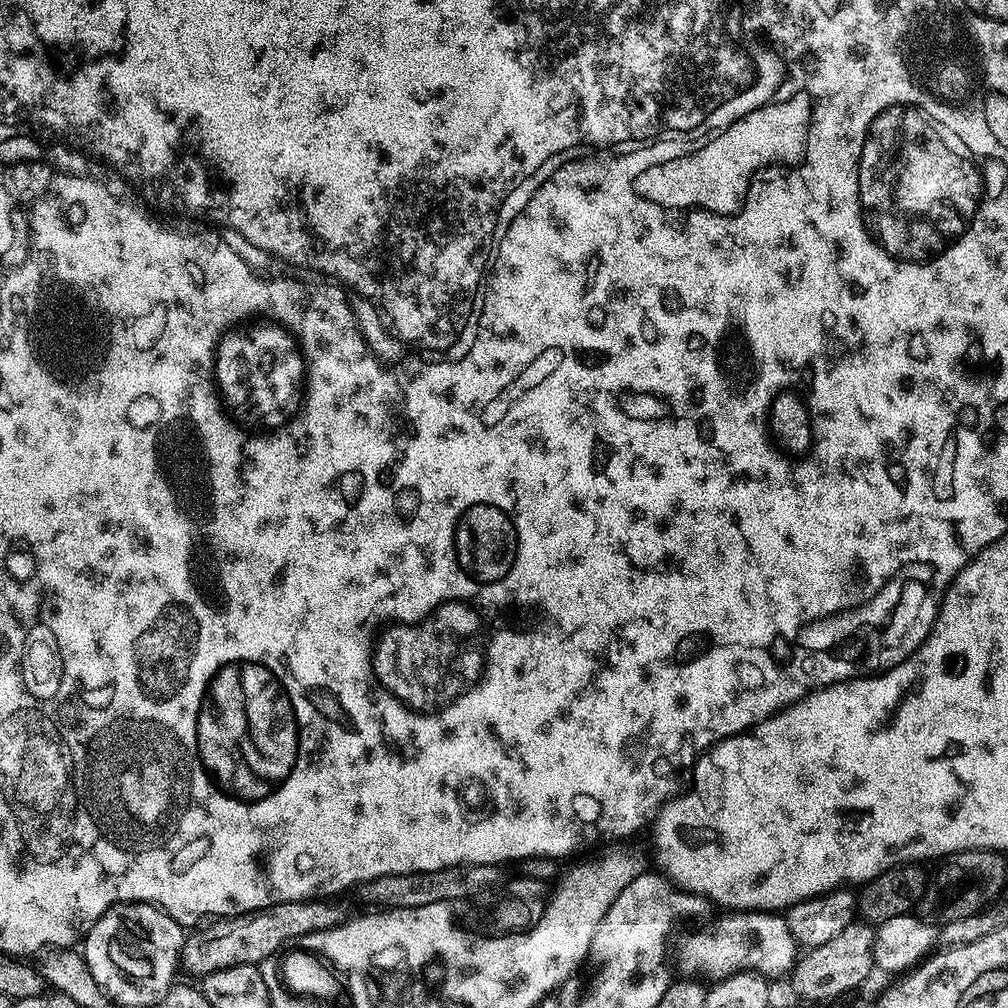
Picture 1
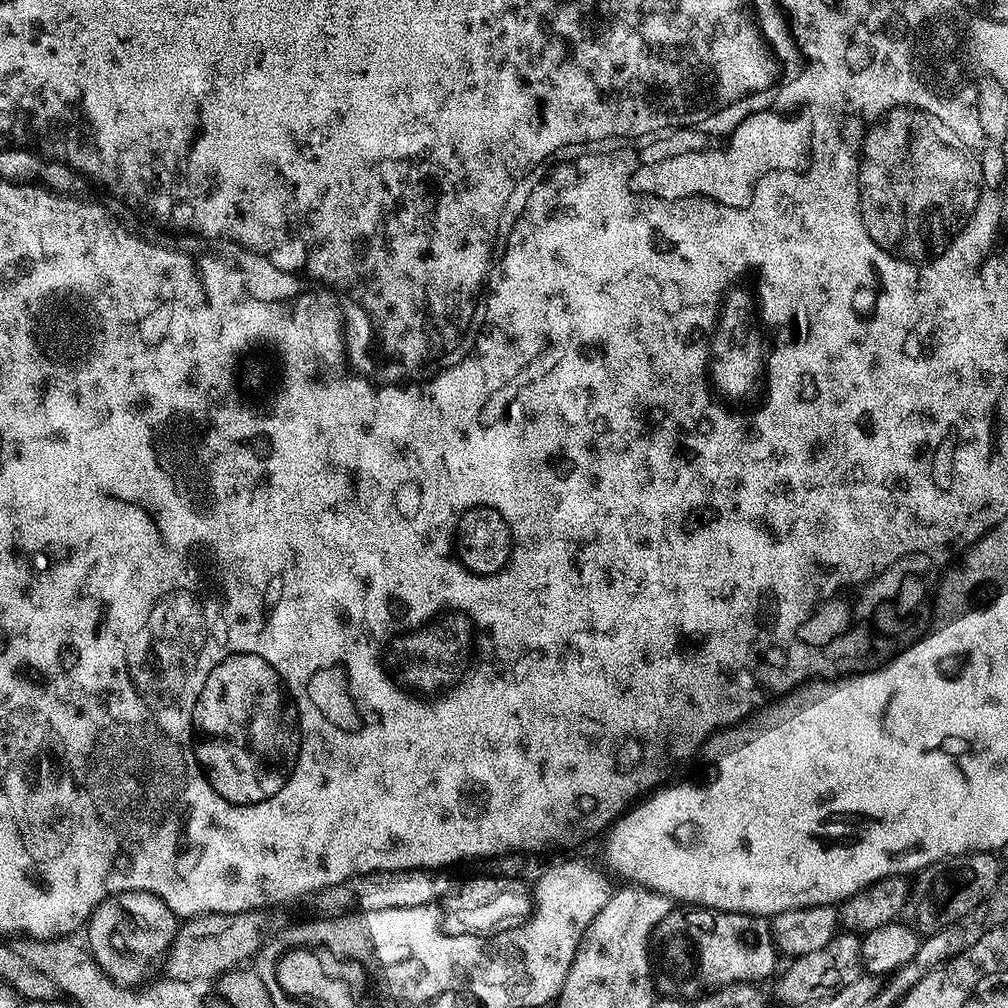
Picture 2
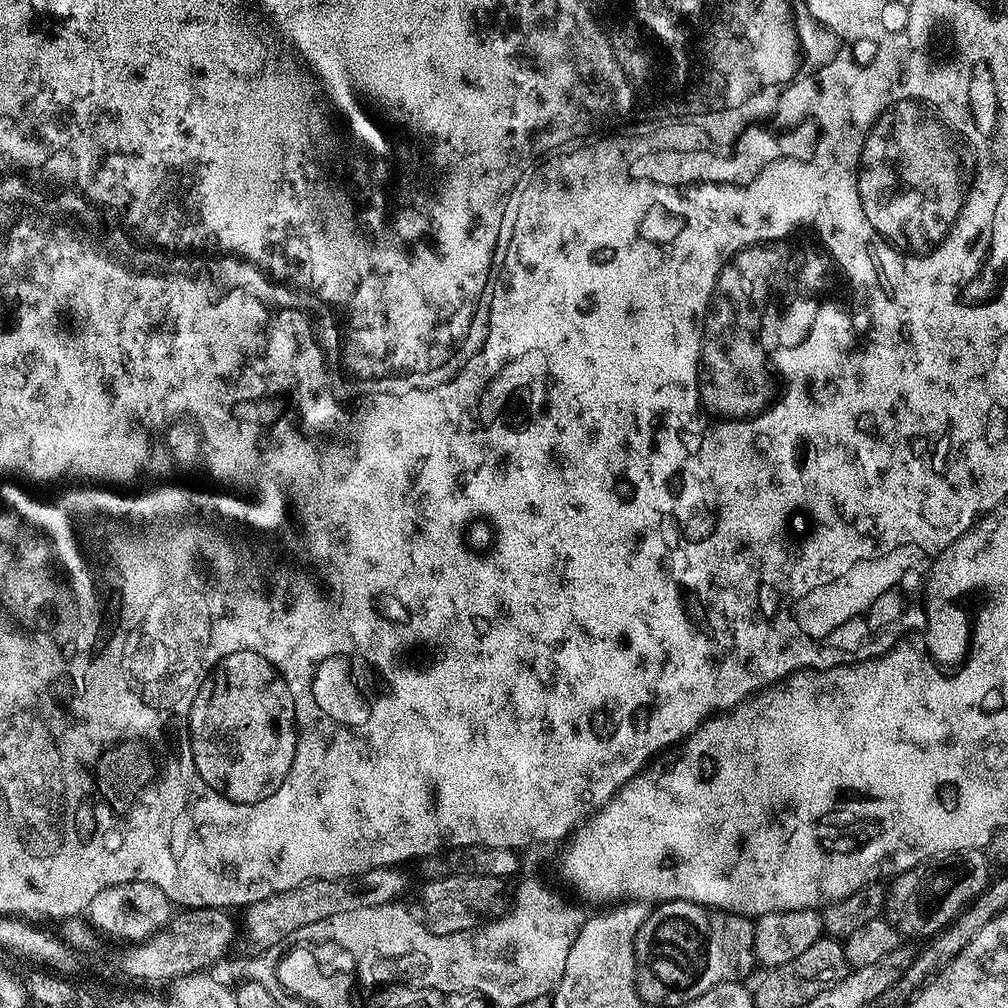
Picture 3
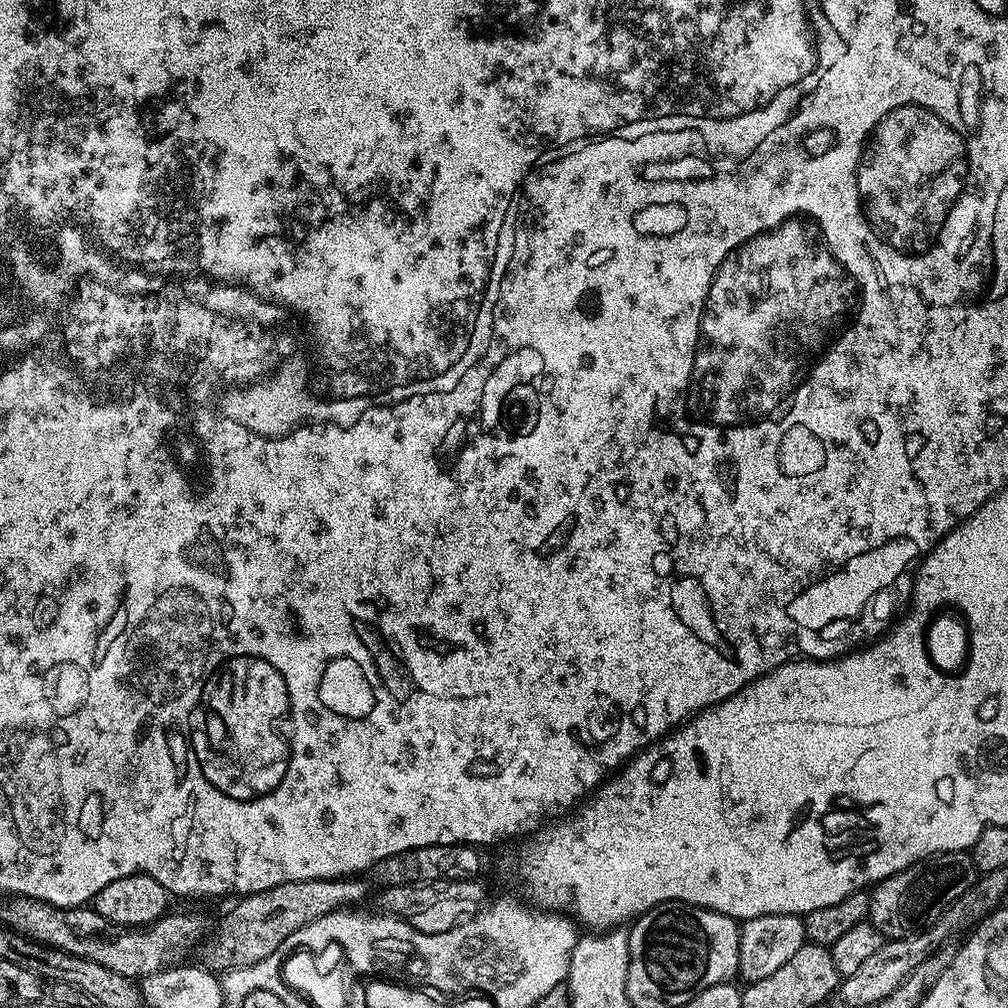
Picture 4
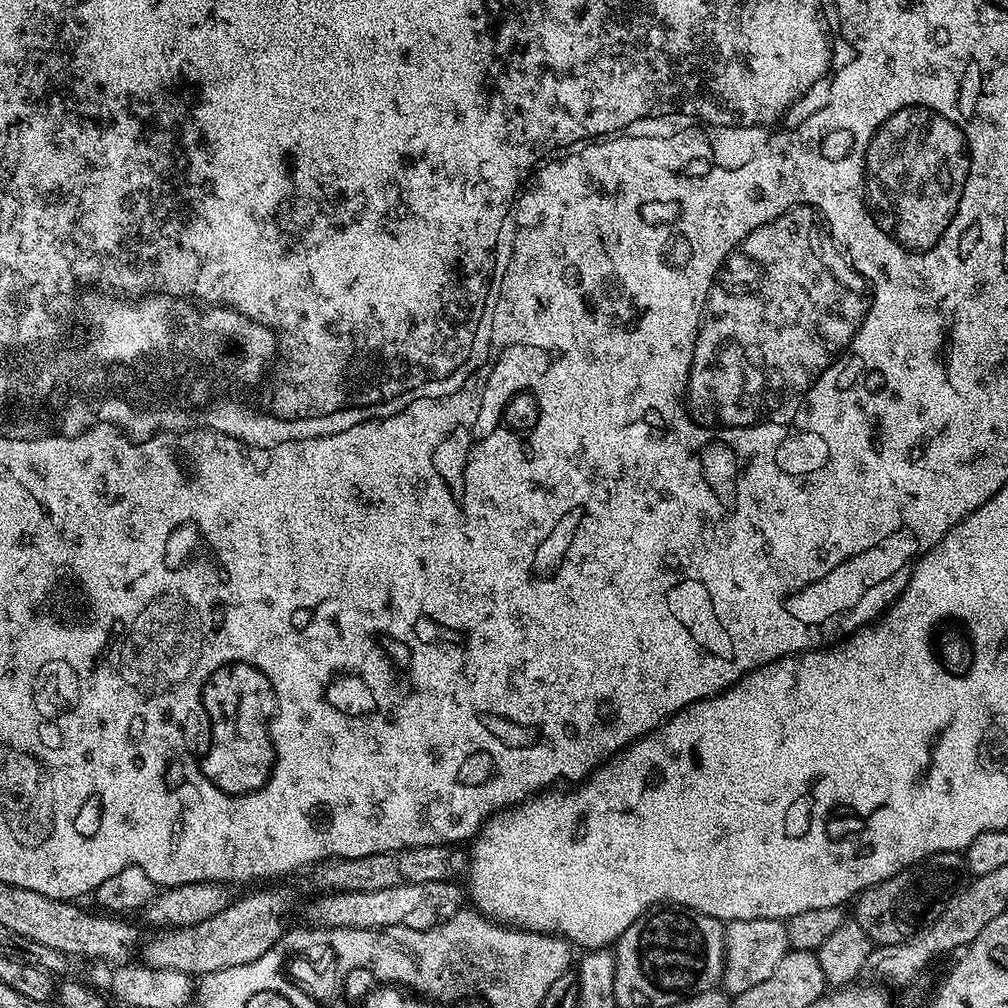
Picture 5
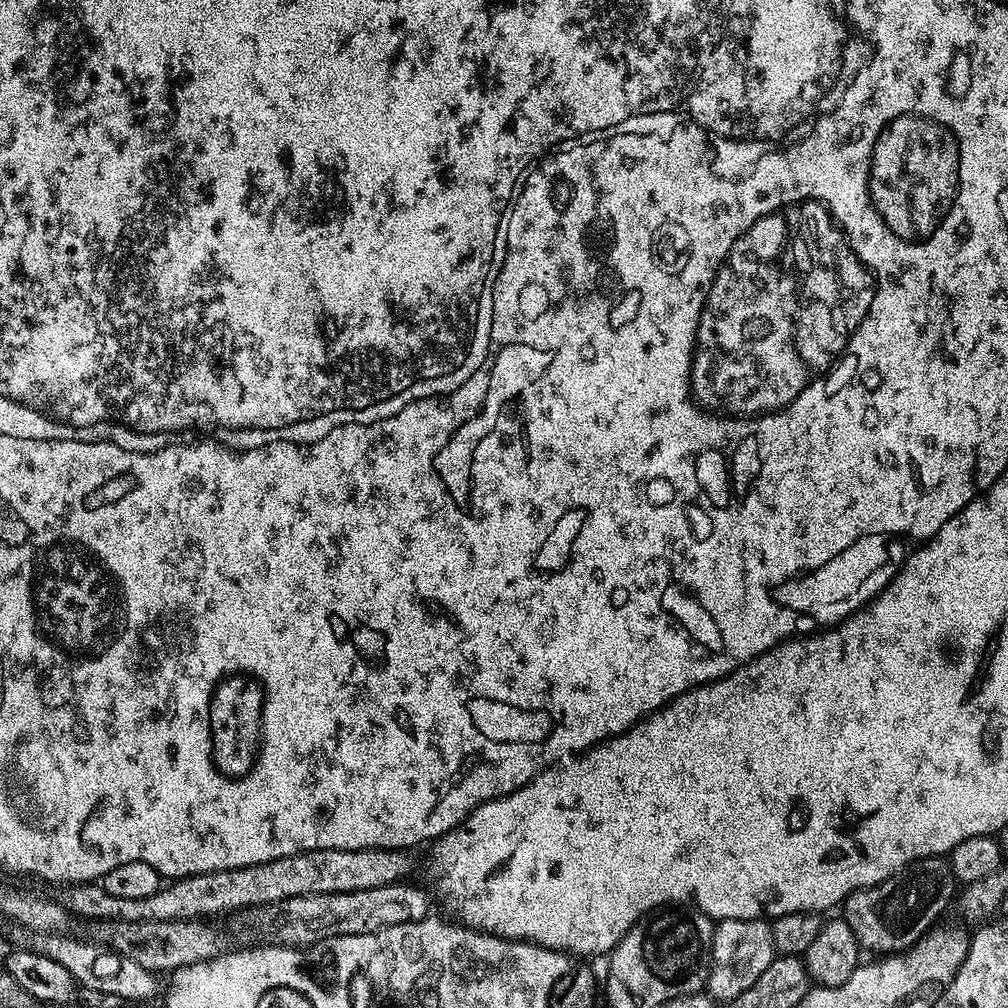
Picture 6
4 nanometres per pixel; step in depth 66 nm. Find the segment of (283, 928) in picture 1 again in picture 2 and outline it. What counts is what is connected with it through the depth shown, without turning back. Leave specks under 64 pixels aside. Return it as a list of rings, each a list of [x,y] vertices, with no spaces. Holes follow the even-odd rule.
[[[263,911],[210,912],[207,916],[193,916],[177,927],[176,938],[166,954],[167,979],[180,979],[195,985],[200,980],[215,981],[222,973],[247,965],[260,955],[268,931],[275,926],[272,916]],[[249,959],[249,960],[248,960]]]

